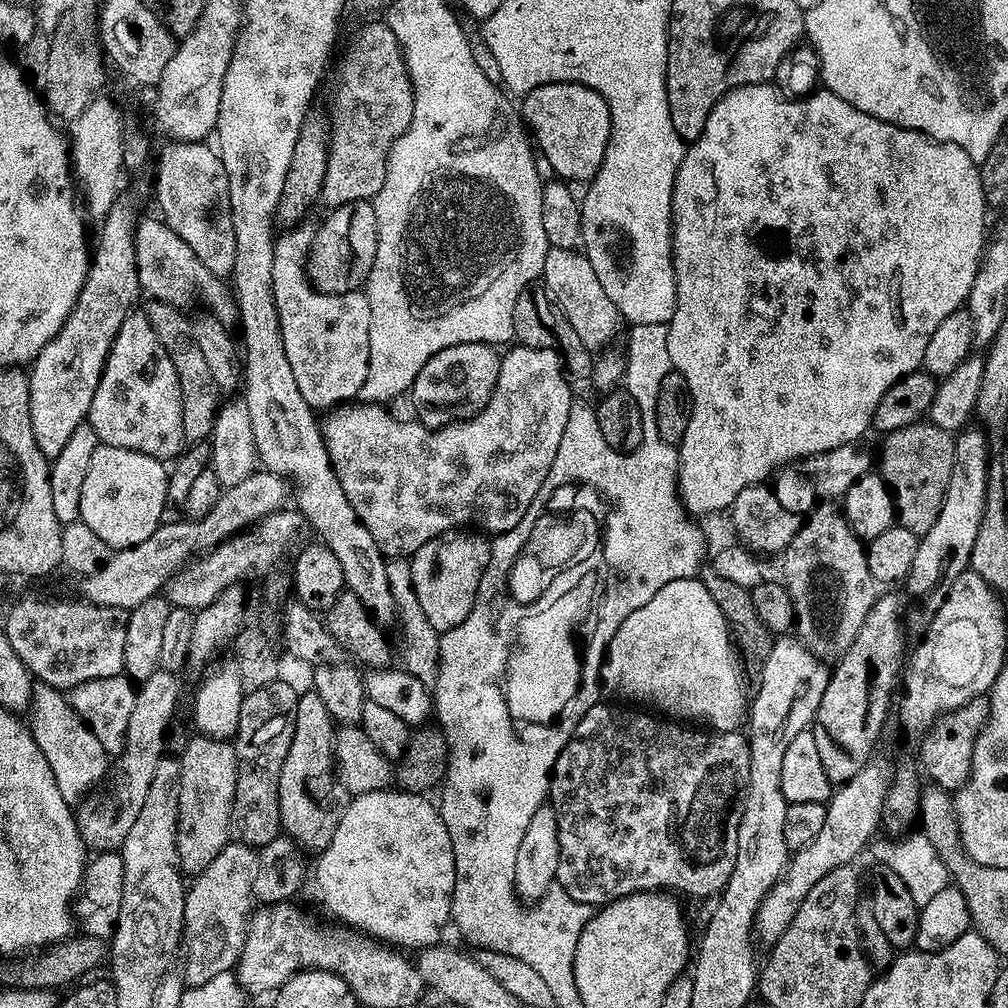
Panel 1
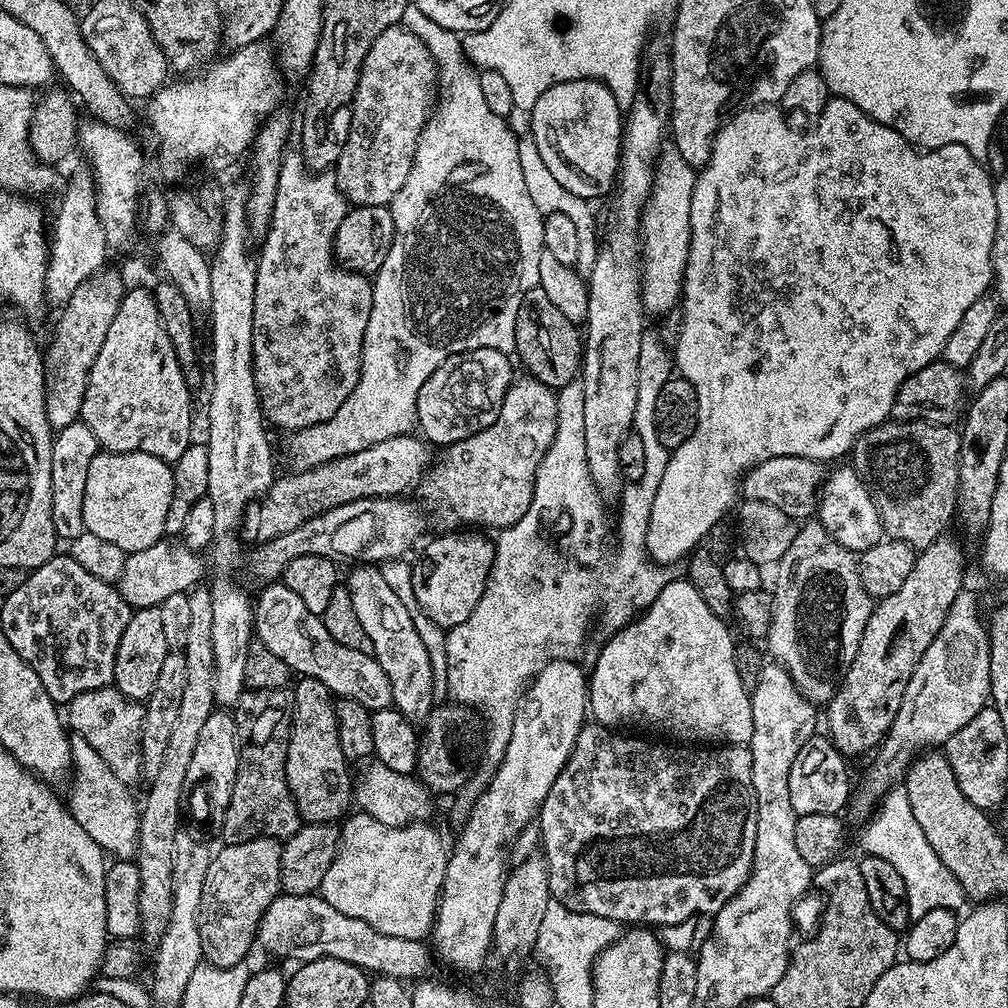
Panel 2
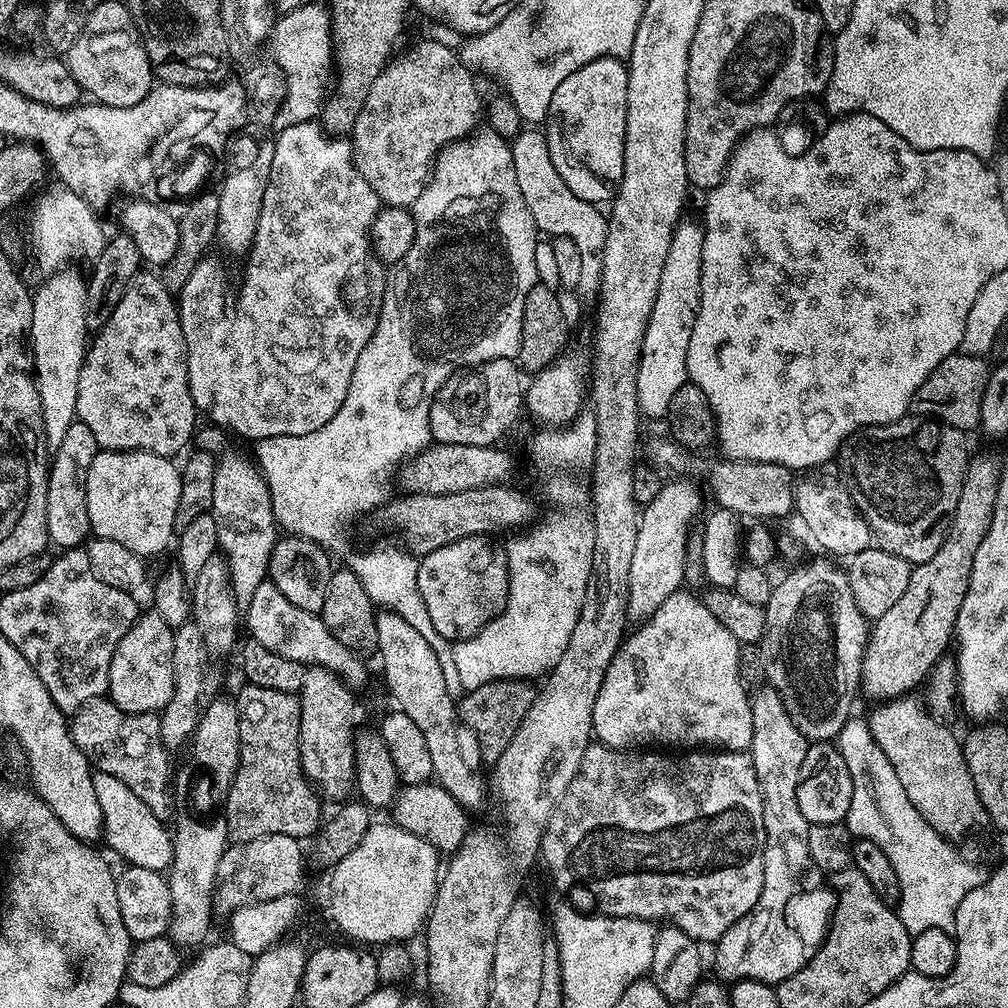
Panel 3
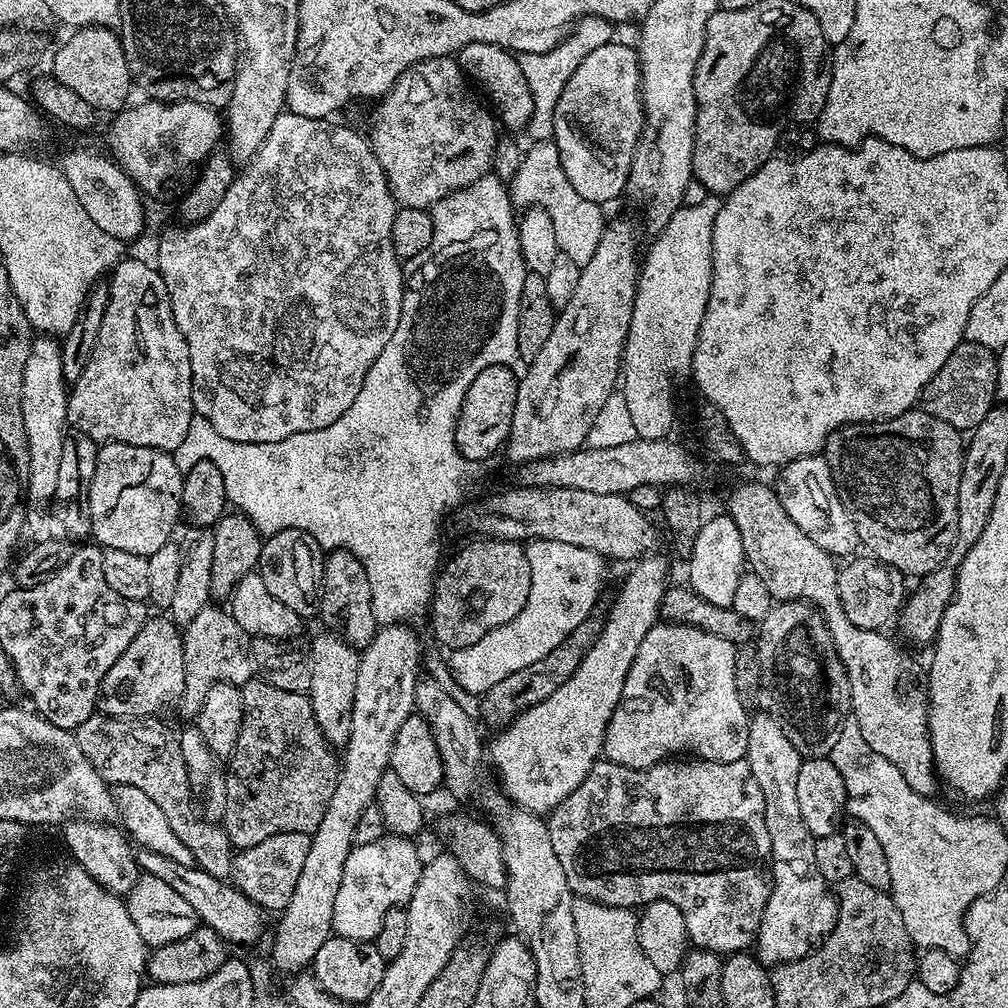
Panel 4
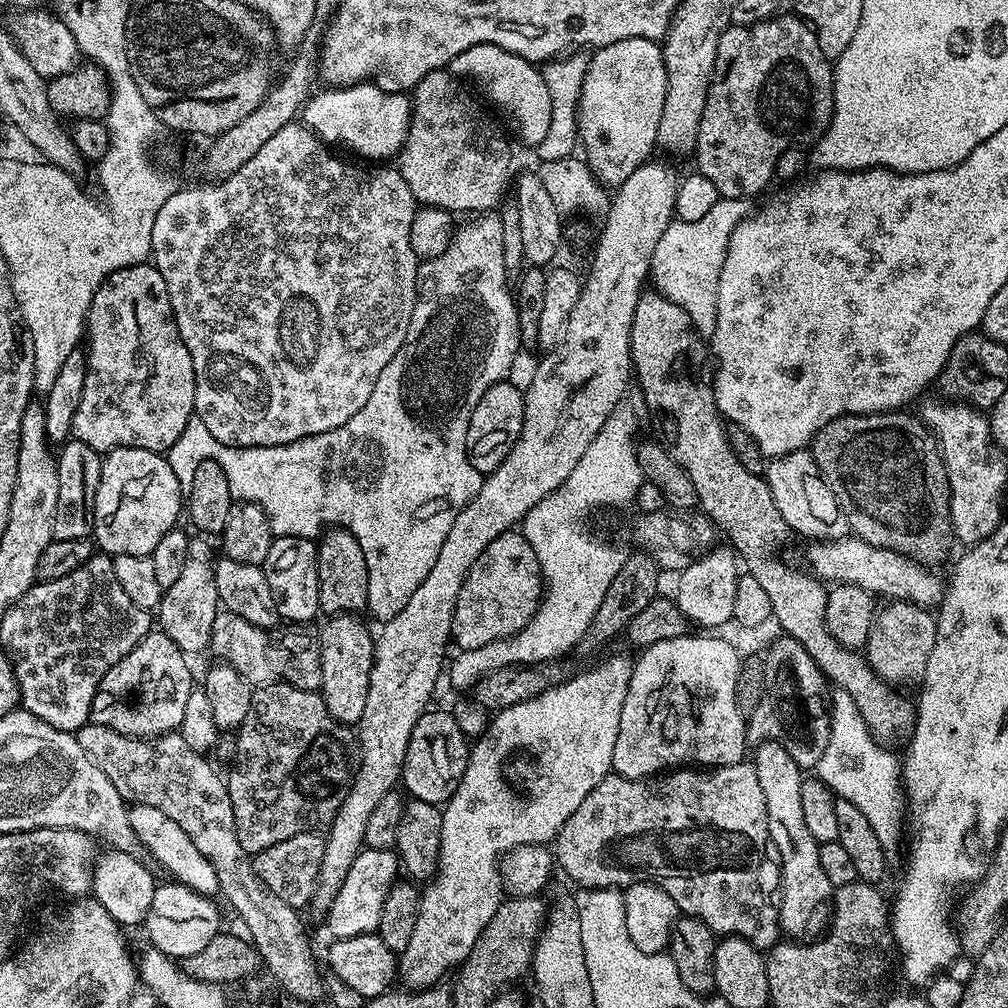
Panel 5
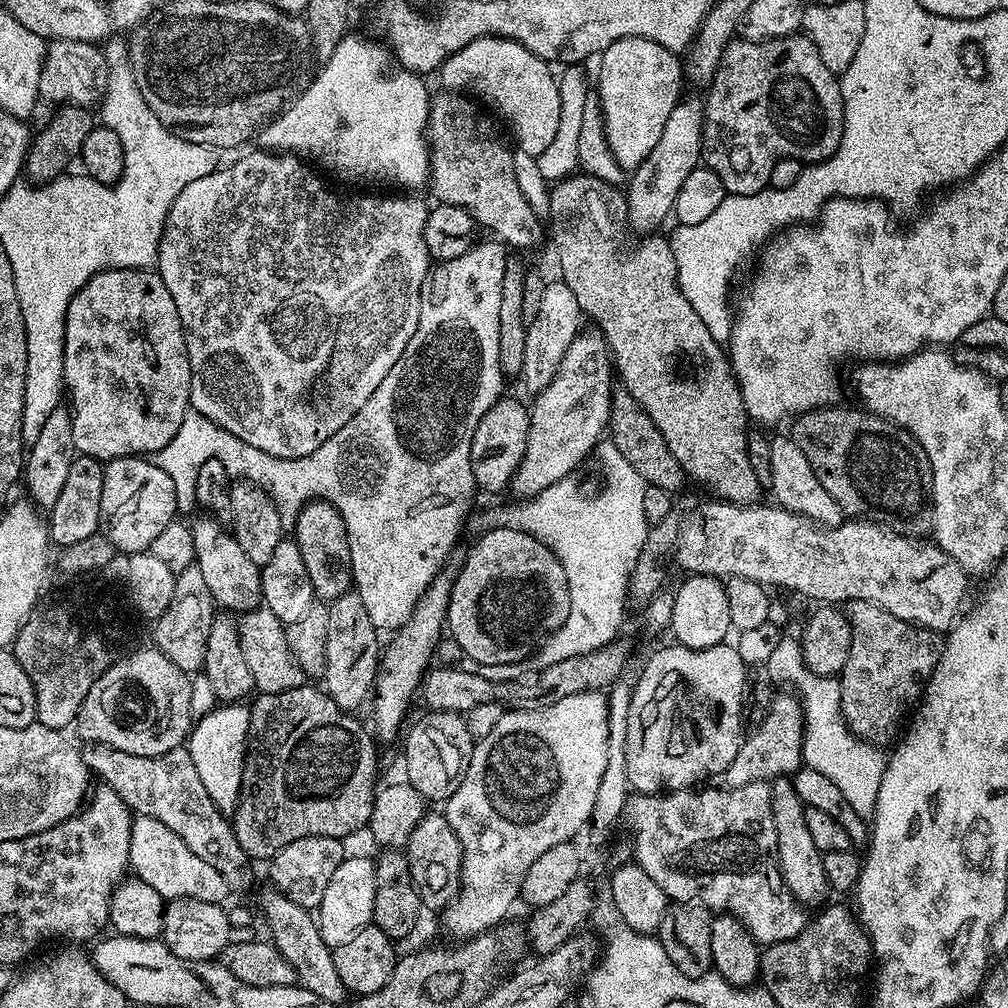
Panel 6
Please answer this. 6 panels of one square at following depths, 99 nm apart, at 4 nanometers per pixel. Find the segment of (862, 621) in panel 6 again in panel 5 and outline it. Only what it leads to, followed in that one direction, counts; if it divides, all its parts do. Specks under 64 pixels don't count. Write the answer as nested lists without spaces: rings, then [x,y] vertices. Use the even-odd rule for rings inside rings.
[[[907,600],[885,603],[872,619],[866,645],[866,659],[881,680],[893,686],[919,685],[924,678],[926,662],[936,641],[936,618],[929,609],[910,604]]]

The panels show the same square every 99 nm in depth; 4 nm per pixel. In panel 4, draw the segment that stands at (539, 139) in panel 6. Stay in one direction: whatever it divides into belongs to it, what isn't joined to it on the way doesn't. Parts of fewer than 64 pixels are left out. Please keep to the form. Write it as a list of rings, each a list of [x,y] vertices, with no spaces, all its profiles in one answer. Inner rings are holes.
[[[470,42],[470,46],[460,49],[458,53],[458,63],[461,70],[464,71],[465,77],[467,77],[477,89],[480,87],[481,90],[488,95],[489,101],[487,100],[487,103],[494,109],[499,123],[503,125],[503,127],[505,124],[505,126],[509,128],[509,130],[507,130],[509,133],[523,133],[530,122],[530,114],[534,114],[534,94],[530,94],[530,82],[526,82],[526,74],[522,74],[522,66],[520,65],[519,59],[517,59],[513,53],[509,52],[507,48],[499,48],[490,42]]]

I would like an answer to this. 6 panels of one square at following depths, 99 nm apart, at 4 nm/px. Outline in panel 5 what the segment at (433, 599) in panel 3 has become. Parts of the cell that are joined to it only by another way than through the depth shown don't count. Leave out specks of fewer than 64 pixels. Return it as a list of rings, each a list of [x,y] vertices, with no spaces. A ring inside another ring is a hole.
[[[519,531],[504,532],[482,554],[478,554],[478,562],[470,566],[470,574],[466,574],[466,582],[462,582],[462,590],[454,606],[451,639],[457,649],[476,648],[486,646],[487,643],[509,639],[518,634],[534,618],[540,608],[540,601],[544,599],[544,575],[540,572],[538,558],[526,542],[526,538]]]

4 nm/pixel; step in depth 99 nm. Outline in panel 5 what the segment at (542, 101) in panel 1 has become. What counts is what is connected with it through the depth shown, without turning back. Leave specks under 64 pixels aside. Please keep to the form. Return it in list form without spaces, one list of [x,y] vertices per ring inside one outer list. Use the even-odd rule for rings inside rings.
[[[626,38],[591,53],[580,101],[576,103],[576,135],[583,159],[600,184],[618,186],[626,182],[626,178],[630,178],[630,174],[634,174],[634,170],[638,170],[638,166],[645,164],[653,155],[652,148],[657,147],[656,136],[658,122],[662,118],[662,106],[666,106],[667,85],[664,49],[655,40]]]

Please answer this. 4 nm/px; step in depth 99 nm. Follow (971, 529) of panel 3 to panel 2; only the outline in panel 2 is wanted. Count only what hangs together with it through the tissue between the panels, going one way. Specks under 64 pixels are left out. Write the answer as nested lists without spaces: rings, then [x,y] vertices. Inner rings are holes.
[[[942,535],[923,549],[900,589],[873,607],[866,630],[862,630],[862,642],[858,642],[858,654],[826,705],[827,735],[845,757],[853,758],[859,752],[875,749],[888,735],[898,706],[902,706],[902,694],[906,694],[914,666],[918,666],[938,630],[942,630],[954,598],[965,587],[964,554],[950,537]]]

